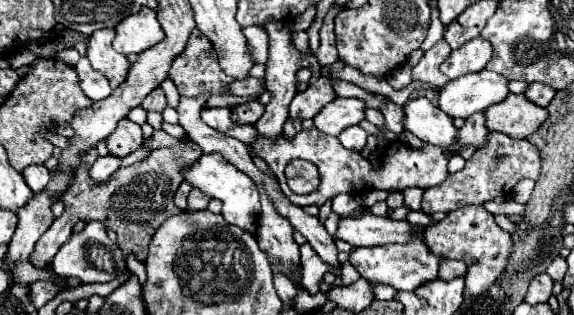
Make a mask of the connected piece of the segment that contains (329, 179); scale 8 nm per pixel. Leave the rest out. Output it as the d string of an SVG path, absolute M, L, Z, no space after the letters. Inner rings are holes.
M310 129L310 131L300 131L292 141L288 141L284 137L278 137L278 141L266 141L264 137L256 137L254 151L276 173L282 193L294 205L298 205L298 207L304 207L304 205L322 207L326 201L334 199L340 193L362 195L368 189L398 191L398 189L406 189L406 187L422 187L422 189L434 187L434 185L442 183L446 179L446 175L448 175L448 171L446 171L446 163L448 163L446 153L448 151L458 153L460 149L438 149L436 145L424 145L422 149L412 149L412 147L400 143L400 141L392 141L384 149L382 165L380 167L372 167L372 163L368 159L364 159L360 153L342 147L342 143L336 137L326 137L324 133L318 133L318 129ZM292 159L306 159L306 161L312 161L318 167L318 171L320 171L320 187L318 187L318 191L314 191L310 195L296 195L296 193L290 191L290 187L286 185L284 167Z

